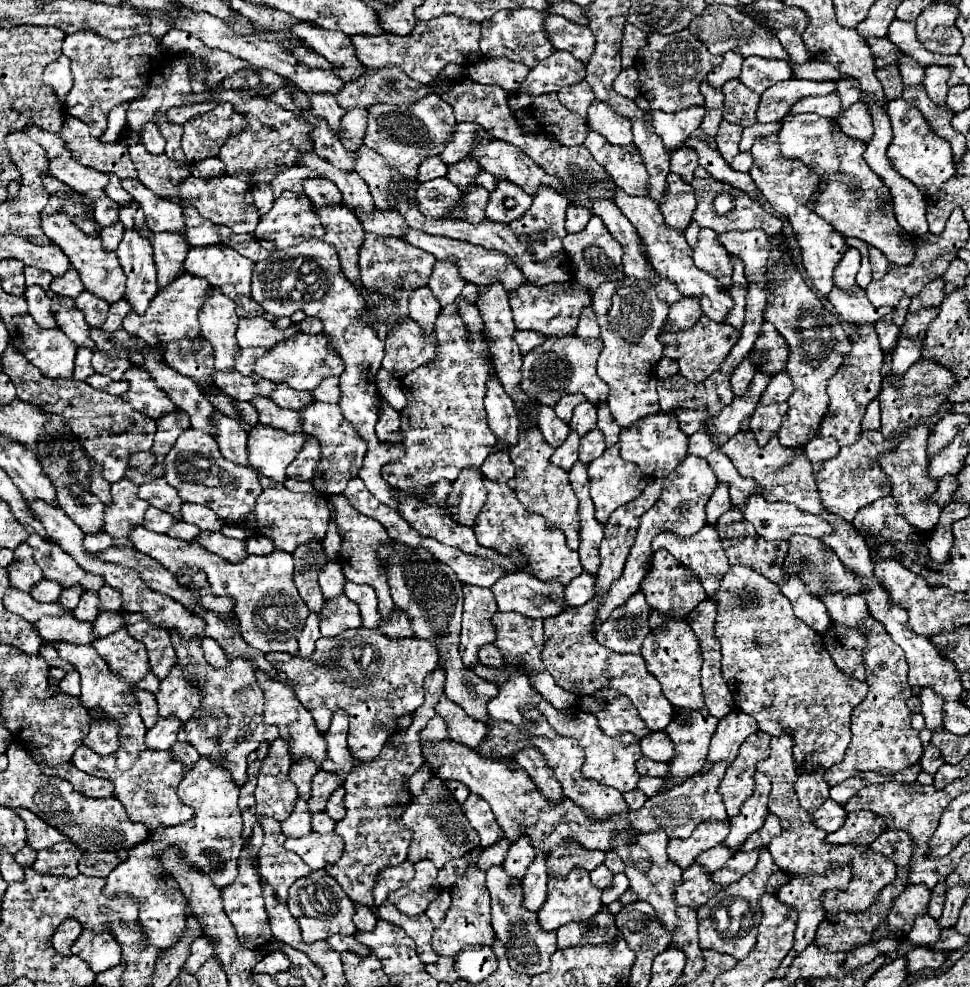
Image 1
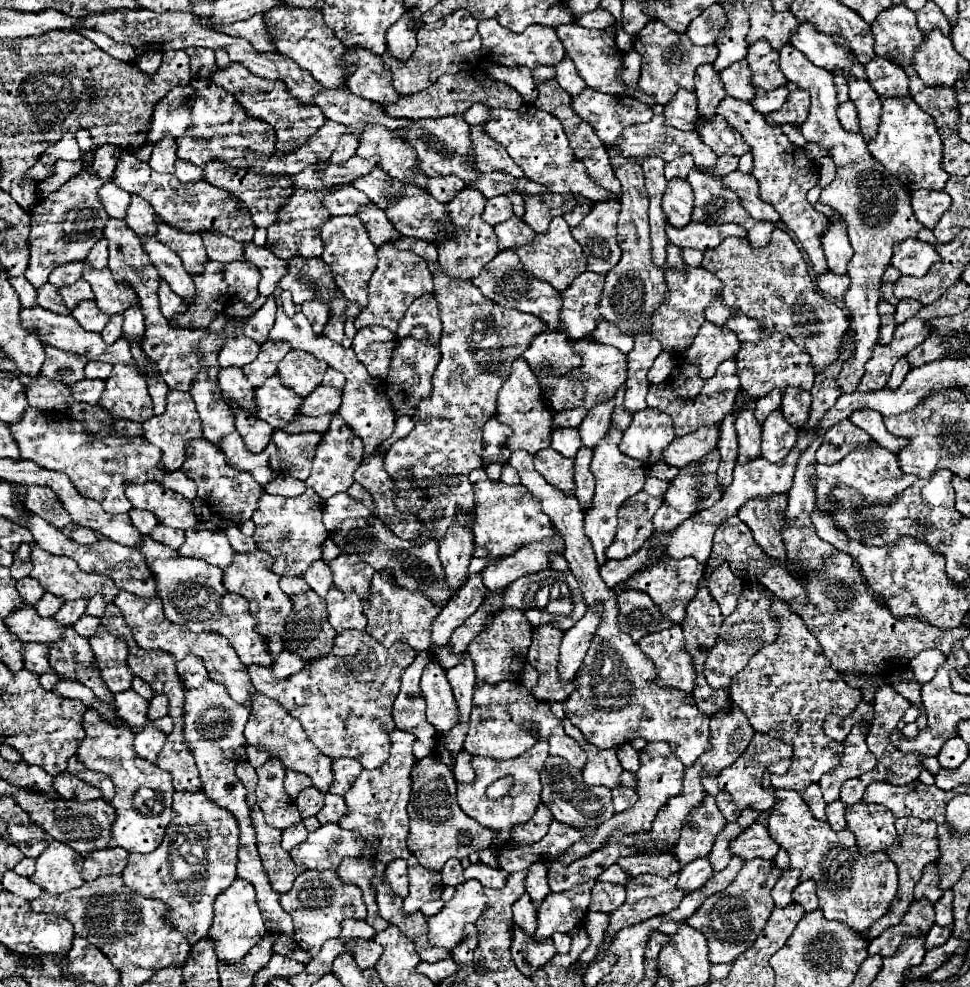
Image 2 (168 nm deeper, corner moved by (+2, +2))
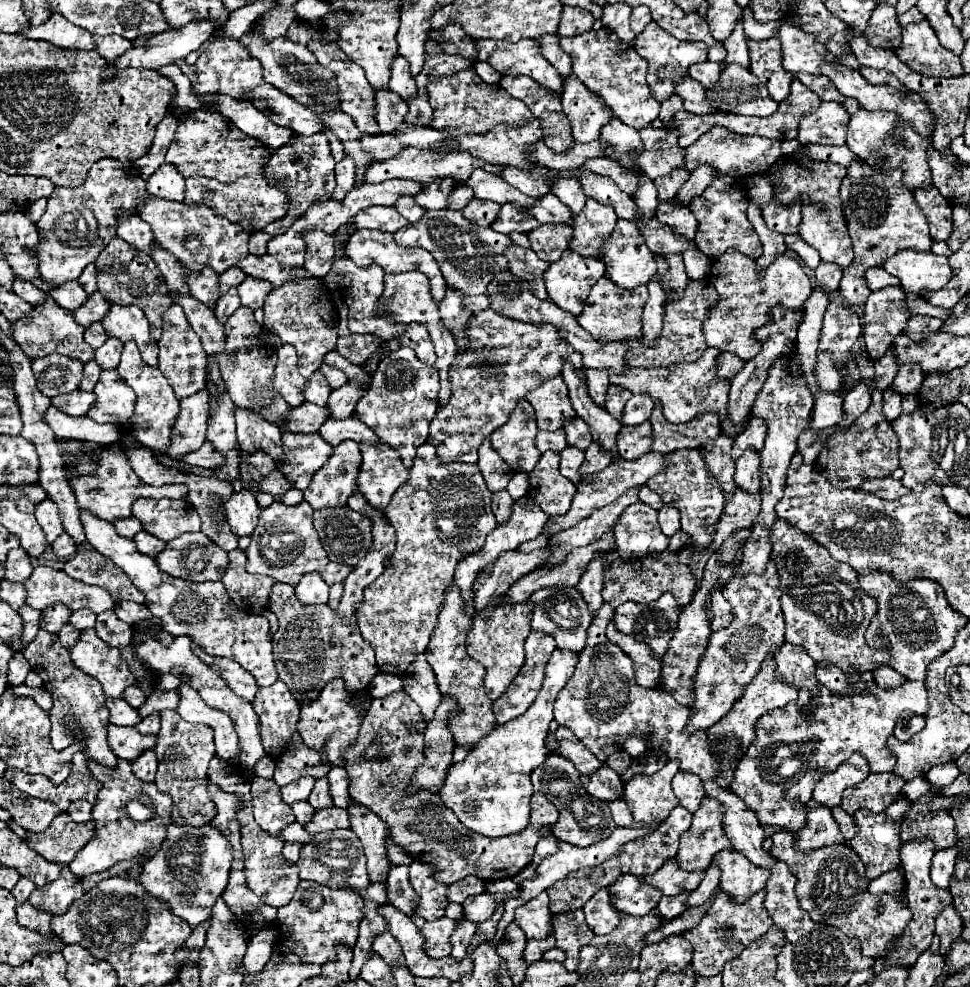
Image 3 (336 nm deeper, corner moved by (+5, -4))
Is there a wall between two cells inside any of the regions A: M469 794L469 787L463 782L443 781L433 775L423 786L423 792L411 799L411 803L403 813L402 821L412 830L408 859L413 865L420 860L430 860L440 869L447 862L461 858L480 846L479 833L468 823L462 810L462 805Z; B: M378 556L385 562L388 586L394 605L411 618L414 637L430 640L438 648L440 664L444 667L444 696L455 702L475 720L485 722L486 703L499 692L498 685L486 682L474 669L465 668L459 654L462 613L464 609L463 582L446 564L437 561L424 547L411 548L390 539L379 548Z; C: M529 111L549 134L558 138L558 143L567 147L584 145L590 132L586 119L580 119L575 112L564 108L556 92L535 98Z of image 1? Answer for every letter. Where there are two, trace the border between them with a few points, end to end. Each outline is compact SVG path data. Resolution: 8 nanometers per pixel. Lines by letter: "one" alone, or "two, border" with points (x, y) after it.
A: two, border (446, 781), (447, 789), (461, 805)
B: one
C: one

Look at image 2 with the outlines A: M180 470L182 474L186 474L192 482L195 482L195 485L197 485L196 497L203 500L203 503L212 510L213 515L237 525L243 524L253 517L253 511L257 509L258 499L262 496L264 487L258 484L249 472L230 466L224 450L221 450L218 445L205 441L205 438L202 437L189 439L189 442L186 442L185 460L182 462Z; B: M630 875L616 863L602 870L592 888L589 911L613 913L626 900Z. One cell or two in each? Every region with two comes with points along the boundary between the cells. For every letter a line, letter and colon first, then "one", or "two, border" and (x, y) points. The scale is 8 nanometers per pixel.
A: one
B: two, border (596, 881), (611, 883), (625, 885)

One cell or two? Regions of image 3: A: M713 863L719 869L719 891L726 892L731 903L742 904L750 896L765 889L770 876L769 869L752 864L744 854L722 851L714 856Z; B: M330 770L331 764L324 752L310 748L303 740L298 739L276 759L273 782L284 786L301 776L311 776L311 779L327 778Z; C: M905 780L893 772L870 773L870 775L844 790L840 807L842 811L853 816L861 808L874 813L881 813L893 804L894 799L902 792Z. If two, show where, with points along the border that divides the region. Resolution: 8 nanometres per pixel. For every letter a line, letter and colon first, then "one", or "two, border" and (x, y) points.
A: one
B: one
C: one

